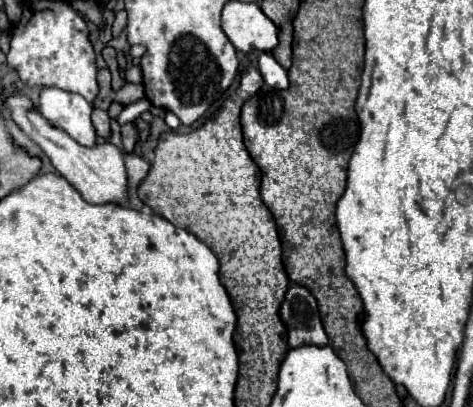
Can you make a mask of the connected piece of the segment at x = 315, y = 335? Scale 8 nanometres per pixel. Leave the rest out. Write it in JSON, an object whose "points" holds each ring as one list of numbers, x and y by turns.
{"points":[[289,284,279,316,287,328,287,342,291,348,303,344,327,346,321,318,315,318,315,298,305,286]]}

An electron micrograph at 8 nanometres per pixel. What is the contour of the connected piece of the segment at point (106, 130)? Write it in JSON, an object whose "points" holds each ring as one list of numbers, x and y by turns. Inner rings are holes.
{"points":[[95,110,93,112,93,126,95,126,95,130,97,130,97,134,101,136,101,138,109,138,109,134,111,134,111,128,109,128,109,114,105,114,103,110]]}

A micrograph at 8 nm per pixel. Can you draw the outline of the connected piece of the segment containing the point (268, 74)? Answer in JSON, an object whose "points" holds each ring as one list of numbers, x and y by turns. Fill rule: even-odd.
{"points":[[263,52,259,56,259,72,265,80,267,86,271,88,277,88,277,90,285,90,289,86,289,80,287,80,287,72,281,68,281,64,267,52]]}

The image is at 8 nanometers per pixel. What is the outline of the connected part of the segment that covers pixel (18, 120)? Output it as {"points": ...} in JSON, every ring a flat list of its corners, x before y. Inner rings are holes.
{"points":[[19,90,11,92,9,96,3,96,5,106,11,112,11,120,49,156,55,170,71,184,75,186,81,196,91,204,105,204,105,202,125,202,127,192,127,174,123,164,123,154,117,146,111,142,99,142,95,146,81,146,77,140,73,140,65,130,53,126,37,108,35,104,21,94]]}

